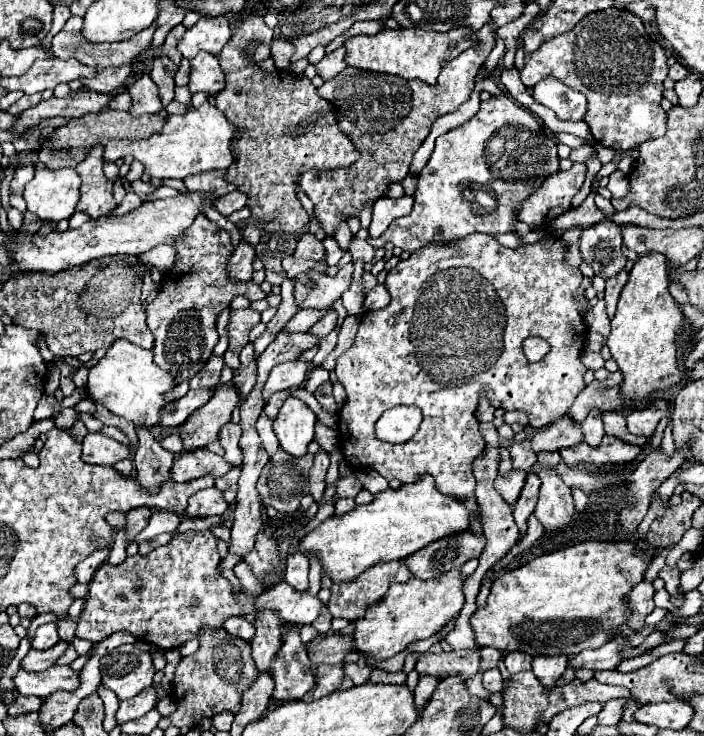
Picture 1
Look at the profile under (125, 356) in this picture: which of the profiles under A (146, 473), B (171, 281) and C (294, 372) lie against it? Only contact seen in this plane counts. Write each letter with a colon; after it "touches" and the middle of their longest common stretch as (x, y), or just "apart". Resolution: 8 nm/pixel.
A: touches (144, 427)
B: touches (164, 367)
C: apart

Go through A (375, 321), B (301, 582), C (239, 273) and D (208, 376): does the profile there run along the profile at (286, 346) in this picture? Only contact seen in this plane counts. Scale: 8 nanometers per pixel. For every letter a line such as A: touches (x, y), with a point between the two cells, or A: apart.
A: apart
B: apart
C: apart
D: apart

